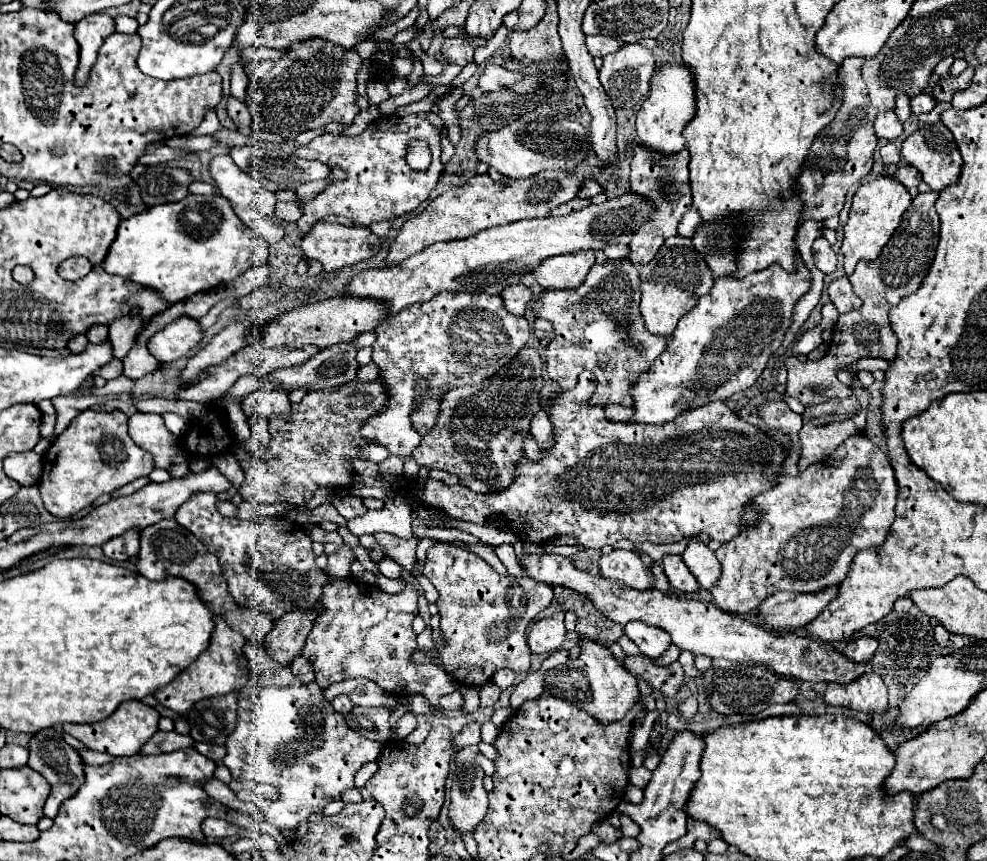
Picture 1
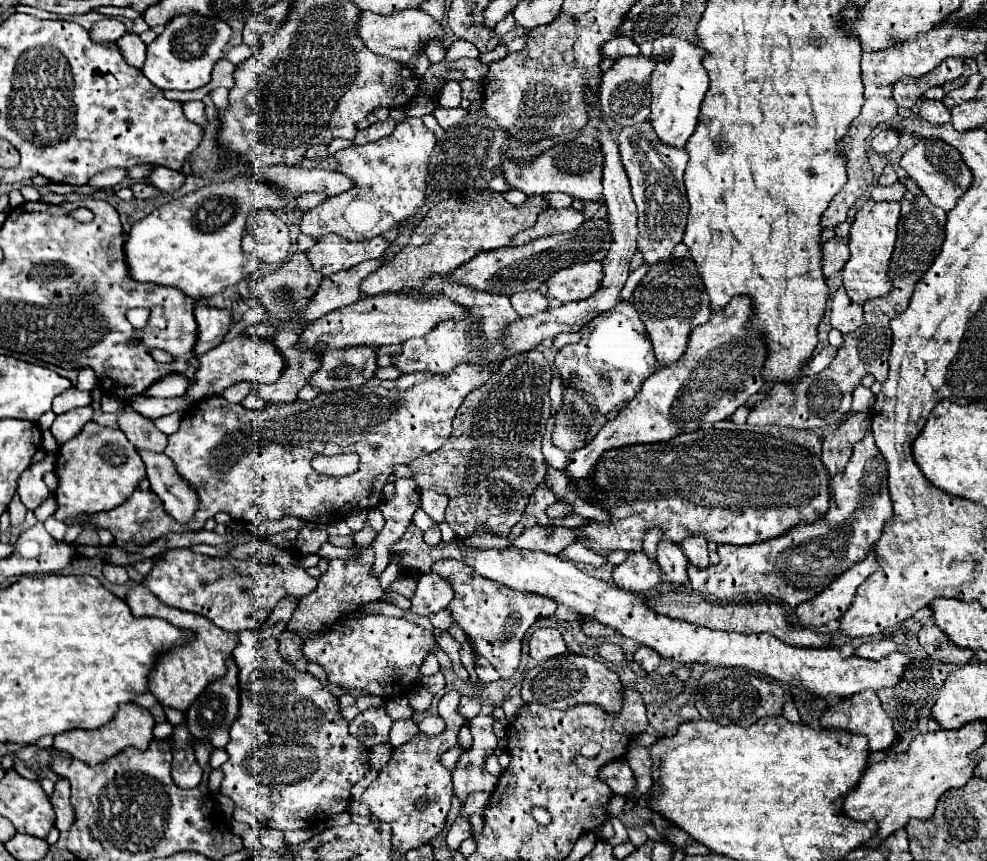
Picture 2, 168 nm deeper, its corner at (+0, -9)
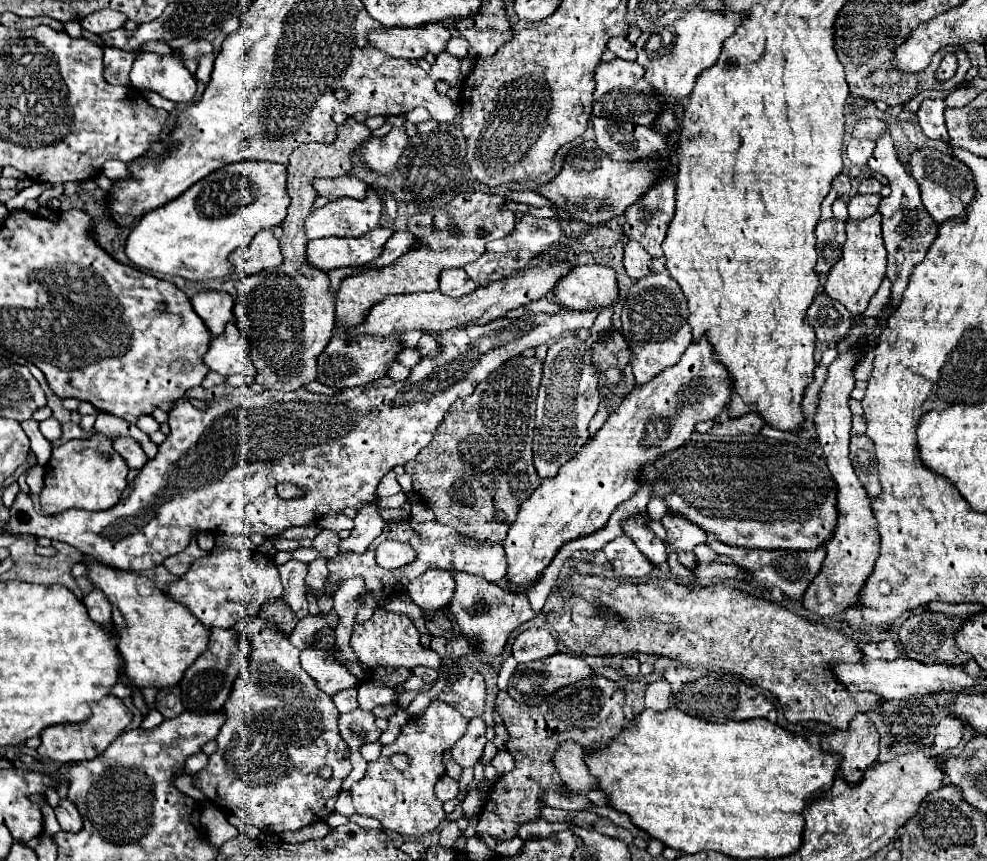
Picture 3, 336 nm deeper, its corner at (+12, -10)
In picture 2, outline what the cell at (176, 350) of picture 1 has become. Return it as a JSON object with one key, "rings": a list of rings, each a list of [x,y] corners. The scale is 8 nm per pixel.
{"rings":[[[197,306],[195,308],[195,318],[199,324],[199,340],[195,346],[195,354],[201,356],[209,352],[211,348],[219,346],[225,340],[225,334],[233,326],[233,312],[231,310],[221,310],[221,308],[211,308],[211,306]]]}

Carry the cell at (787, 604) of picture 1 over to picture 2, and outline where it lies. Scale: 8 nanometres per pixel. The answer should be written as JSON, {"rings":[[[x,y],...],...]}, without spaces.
{"rings":[[[871,546],[865,560],[845,570],[817,598],[803,602],[801,606],[795,608],[799,622],[805,626],[825,626],[831,620],[839,620],[841,614],[853,604],[859,584],[865,582],[875,570],[877,570],[877,554],[875,546]]]}

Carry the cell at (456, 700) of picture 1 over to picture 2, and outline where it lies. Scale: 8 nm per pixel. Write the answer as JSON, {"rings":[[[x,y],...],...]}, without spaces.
{"rings":[[[461,696],[459,710],[461,710],[461,714],[465,714],[467,720],[471,720],[481,712],[481,700],[477,696]]]}

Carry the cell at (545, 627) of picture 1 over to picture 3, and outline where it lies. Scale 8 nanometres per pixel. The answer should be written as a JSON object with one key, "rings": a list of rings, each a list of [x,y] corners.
{"rings":[[[543,627],[539,629],[527,629],[517,635],[513,643],[513,657],[519,663],[547,659],[549,655],[557,653],[557,641],[551,637],[551,633]]]}

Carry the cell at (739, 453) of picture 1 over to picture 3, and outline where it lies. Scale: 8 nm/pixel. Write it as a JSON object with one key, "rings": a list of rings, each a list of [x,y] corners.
{"rings":[[[687,441],[655,463],[641,469],[639,483],[653,487],[651,497],[661,497],[667,511],[691,519],[717,541],[745,549],[817,549],[835,529],[835,483],[823,457],[797,445],[777,445],[763,441],[727,443],[727,441]]]}

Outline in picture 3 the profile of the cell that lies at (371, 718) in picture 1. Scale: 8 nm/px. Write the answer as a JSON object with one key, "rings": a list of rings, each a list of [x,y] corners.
{"rings":[[[349,711],[339,717],[339,731],[345,743],[349,745],[351,755],[357,755],[361,745],[367,741],[377,741],[381,737],[381,729],[375,725],[375,717],[371,711]]]}

